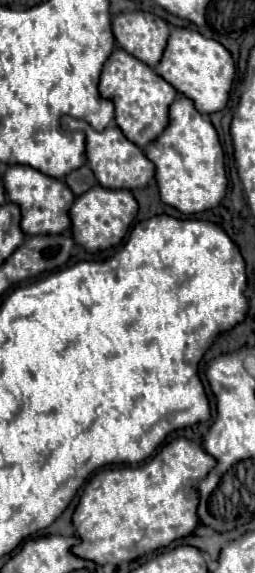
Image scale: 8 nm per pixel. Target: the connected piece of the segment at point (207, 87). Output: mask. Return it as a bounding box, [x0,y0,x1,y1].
[155,29,235,115]

